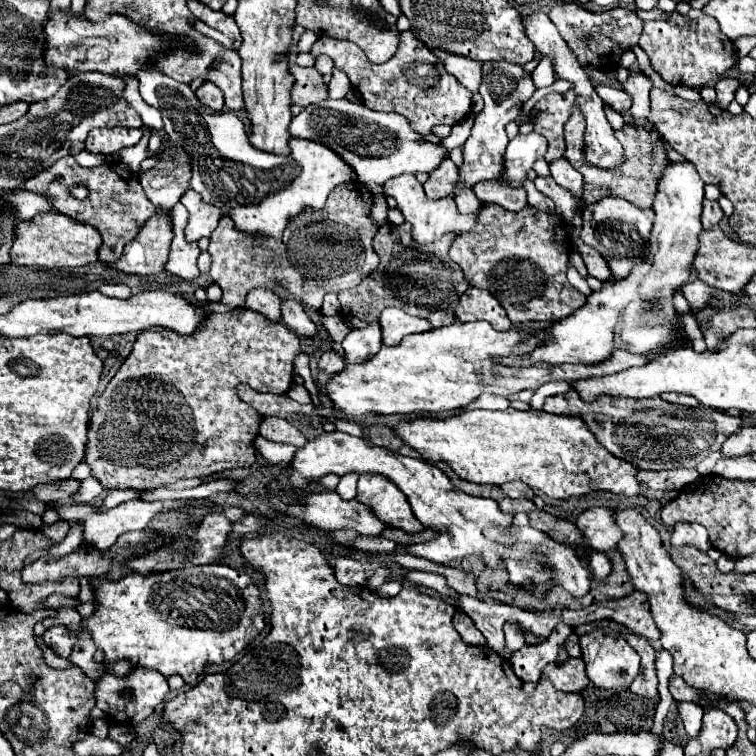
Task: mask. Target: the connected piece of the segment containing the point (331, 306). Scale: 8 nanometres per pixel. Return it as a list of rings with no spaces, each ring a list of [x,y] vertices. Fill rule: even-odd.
[[[327,294],[323,300],[323,306],[321,306],[321,314],[323,316],[335,316],[339,312],[341,312],[341,306],[337,300],[337,294]]]

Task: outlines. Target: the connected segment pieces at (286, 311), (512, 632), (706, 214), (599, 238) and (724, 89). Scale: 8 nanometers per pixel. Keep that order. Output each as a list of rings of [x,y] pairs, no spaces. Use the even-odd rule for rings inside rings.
[[[283,298],[283,324],[287,324],[297,336],[301,338],[313,338],[317,334],[317,324],[307,316],[305,308],[293,300],[293,298]]]
[[[505,624],[505,648],[501,650],[501,656],[509,658],[513,656],[519,648],[523,648],[525,644],[525,638],[523,638],[523,632],[517,624]]]
[[[705,200],[703,202],[703,228],[711,228],[719,224],[721,218],[723,218],[723,210],[719,208],[719,204],[713,200]]]
[[[601,198],[583,210],[581,240],[599,250],[599,254],[609,262],[615,278],[625,278],[635,268],[635,262],[647,254],[647,238],[651,236],[653,216],[651,208],[641,210],[623,198]]]
[[[721,78],[717,84],[715,84],[715,90],[717,90],[717,106],[721,108],[729,108],[733,96],[735,96],[735,90],[739,88],[739,80],[737,78]]]

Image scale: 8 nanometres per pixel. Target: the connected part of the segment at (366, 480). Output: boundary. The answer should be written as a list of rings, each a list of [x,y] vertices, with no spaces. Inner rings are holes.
[[[363,474],[357,482],[357,496],[361,504],[367,504],[373,514],[385,522],[389,528],[399,528],[407,534],[425,530],[423,524],[415,518],[403,492],[379,474]]]

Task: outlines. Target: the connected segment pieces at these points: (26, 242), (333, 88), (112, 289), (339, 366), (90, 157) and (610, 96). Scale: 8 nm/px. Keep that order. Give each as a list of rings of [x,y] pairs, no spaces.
[[[57,210],[47,214],[35,214],[31,222],[19,222],[15,226],[15,242],[11,248],[11,262],[17,266],[45,266],[45,268],[67,268],[97,262],[97,248],[101,234],[91,224],[77,222]]]
[[[334,68],[331,81],[328,84],[328,98],[344,98],[350,90],[351,84],[347,75],[343,71]]]
[[[103,284],[99,288],[99,292],[107,294],[107,296],[115,296],[115,298],[129,298],[131,296],[129,286],[125,286],[125,284]]]
[[[333,350],[325,352],[325,354],[321,356],[321,360],[319,360],[319,370],[321,370],[323,374],[335,376],[335,374],[339,374],[343,368],[345,368],[345,360],[343,360],[337,352],[333,352]]]
[[[83,150],[83,152],[79,152],[79,154],[75,156],[75,160],[77,160],[81,166],[85,166],[85,168],[93,168],[93,166],[105,164],[105,162],[107,162],[107,156],[103,156],[103,154],[91,154],[91,152]]]
[[[597,86],[595,90],[597,90],[597,94],[603,98],[603,102],[605,102],[611,110],[615,110],[615,112],[619,112],[619,114],[625,114],[625,112],[629,110],[631,98],[629,98],[621,88],[613,88],[613,86]]]

